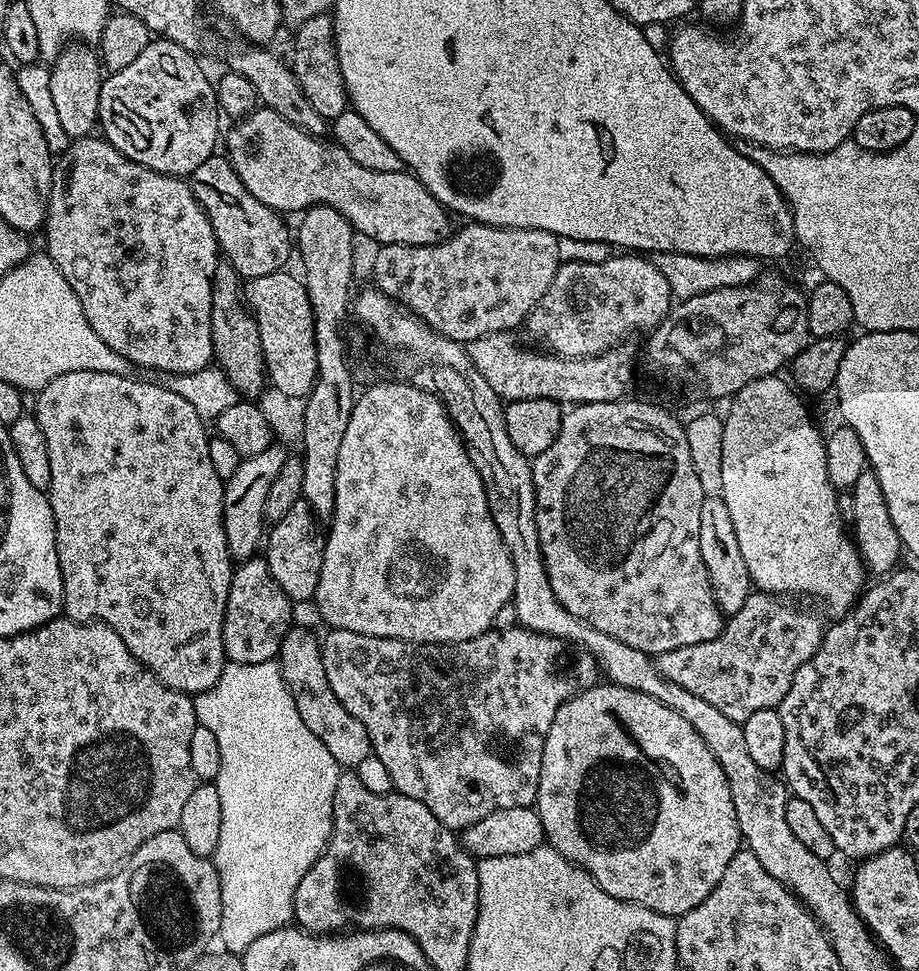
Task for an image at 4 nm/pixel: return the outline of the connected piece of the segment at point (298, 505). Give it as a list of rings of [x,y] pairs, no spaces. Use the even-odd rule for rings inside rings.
[[[301,498],[290,506],[286,518],[275,521],[266,536],[266,559],[274,582],[293,602],[311,601],[318,590],[318,578],[322,578],[322,558],[324,557],[325,537],[318,518],[312,513],[312,507]],[[317,524],[317,525],[316,525]],[[272,532],[272,533],[271,533]]]

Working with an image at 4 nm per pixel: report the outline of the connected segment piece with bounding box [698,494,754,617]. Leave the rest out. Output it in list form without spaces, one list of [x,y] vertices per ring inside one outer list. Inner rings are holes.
[[[705,495],[702,502],[702,526],[698,528],[698,546],[702,550],[702,562],[706,562],[706,574],[710,574],[714,598],[721,612],[725,617],[738,614],[746,598],[750,598],[754,585],[750,578],[750,569],[746,566],[746,558],[742,558],[742,546],[738,546],[738,534],[734,534],[730,510],[726,510],[726,502],[719,495]]]

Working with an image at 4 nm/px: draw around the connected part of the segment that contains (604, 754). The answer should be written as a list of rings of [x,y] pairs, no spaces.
[[[600,682],[577,692],[560,707],[558,714],[554,714],[554,722],[546,734],[542,750],[542,774],[534,807],[538,818],[542,818],[545,841],[571,864],[586,869],[594,882],[598,882],[598,886],[606,890],[606,894],[673,918],[685,916],[690,910],[694,910],[694,906],[698,906],[698,902],[702,902],[706,894],[710,894],[710,890],[714,890],[714,886],[722,882],[722,874],[726,874],[730,858],[734,858],[734,854],[742,848],[738,818],[734,814],[734,798],[730,794],[730,782],[726,782],[726,774],[722,766],[718,766],[718,758],[710,754],[698,730],[694,730],[694,726],[690,726],[690,722],[686,722],[686,718],[682,718],[682,714],[676,709],[638,690],[623,688],[611,682]]]

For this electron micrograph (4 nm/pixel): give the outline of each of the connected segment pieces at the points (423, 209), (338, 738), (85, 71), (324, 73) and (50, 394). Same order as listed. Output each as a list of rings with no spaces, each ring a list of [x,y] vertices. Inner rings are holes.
[[[260,106],[256,111],[245,116],[242,120],[237,120],[231,125],[232,129],[227,129],[226,140],[228,136],[228,152],[226,151],[227,159],[231,160],[234,170],[238,174],[238,178],[242,178],[242,186],[246,186],[246,190],[250,190],[250,194],[254,194],[254,198],[258,198],[258,202],[262,202],[266,206],[270,206],[274,211],[281,214],[289,214],[288,212],[296,212],[295,214],[303,213],[305,210],[312,207],[314,204],[325,204],[334,210],[338,210],[346,219],[352,223],[353,229],[357,233],[360,232],[364,236],[369,236],[372,240],[377,240],[377,245],[385,244],[405,244],[406,246],[430,246],[437,244],[443,240],[447,240],[454,231],[453,217],[450,215],[449,209],[443,204],[439,204],[434,198],[434,194],[430,194],[430,190],[426,190],[426,186],[422,186],[422,182],[417,176],[405,170],[402,172],[391,172],[390,170],[366,170],[366,166],[358,166],[358,162],[354,162],[354,158],[350,158],[350,154],[346,154],[346,150],[342,150],[335,142],[327,142],[319,136],[311,136],[304,129],[294,126],[294,122],[286,122],[286,118],[282,118],[282,114],[278,114],[274,110]]]
[[[293,626],[288,629],[286,638],[282,638],[278,663],[282,670],[282,678],[292,691],[294,702],[298,706],[298,714],[302,714],[302,722],[313,732],[314,738],[334,754],[334,762],[341,769],[356,770],[367,756],[373,755],[372,743],[366,734],[366,726],[334,698],[334,690],[330,690],[330,682],[326,682],[326,670],[322,670],[321,637],[315,636],[308,628]]]
[[[72,42],[51,61],[50,69],[50,93],[66,134],[70,138],[93,135],[100,119],[100,95],[105,78],[99,55],[87,43]]]
[[[331,15],[306,18],[306,22],[295,25],[296,37],[292,40],[292,56],[290,67],[298,78],[298,86],[302,86],[302,94],[306,94],[310,106],[322,114],[329,122],[338,118],[338,114],[349,111],[348,91],[342,78],[342,70],[336,57],[336,26]]]
[[[77,370],[54,378],[44,389],[35,393],[34,415],[42,434],[46,434],[46,447],[50,450],[50,486],[46,495],[56,523],[56,549],[58,566],[62,566],[62,586],[64,587],[63,615],[79,624],[91,624],[97,620],[107,624],[126,642],[126,650],[142,662],[162,683],[179,692],[195,694],[210,690],[222,674],[226,657],[222,642],[222,626],[226,614],[226,602],[230,594],[230,582],[234,571],[234,561],[226,546],[226,530],[222,518],[225,481],[221,480],[214,462],[210,462],[210,432],[206,422],[182,398],[174,394],[163,383],[151,384],[148,380],[135,380],[135,375],[103,373],[99,370]]]

